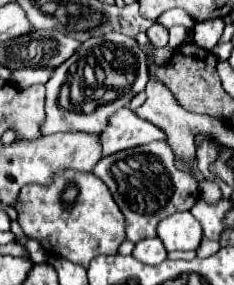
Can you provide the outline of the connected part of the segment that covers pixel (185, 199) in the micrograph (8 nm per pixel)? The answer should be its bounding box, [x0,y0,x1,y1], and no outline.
[92,141,200,243]

